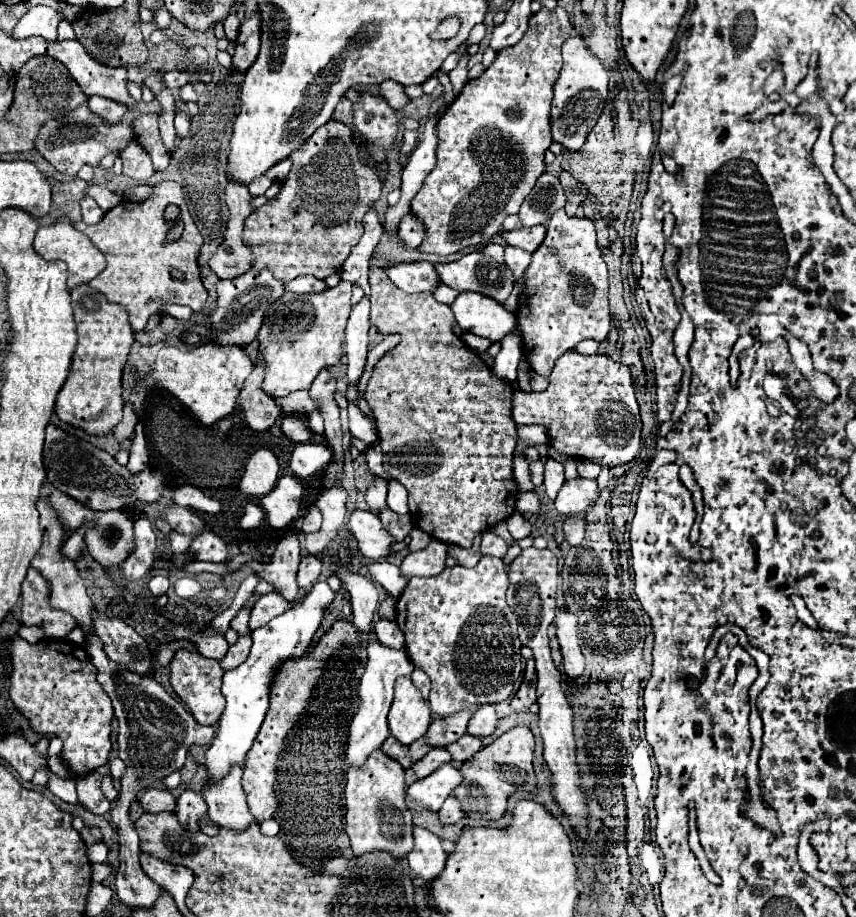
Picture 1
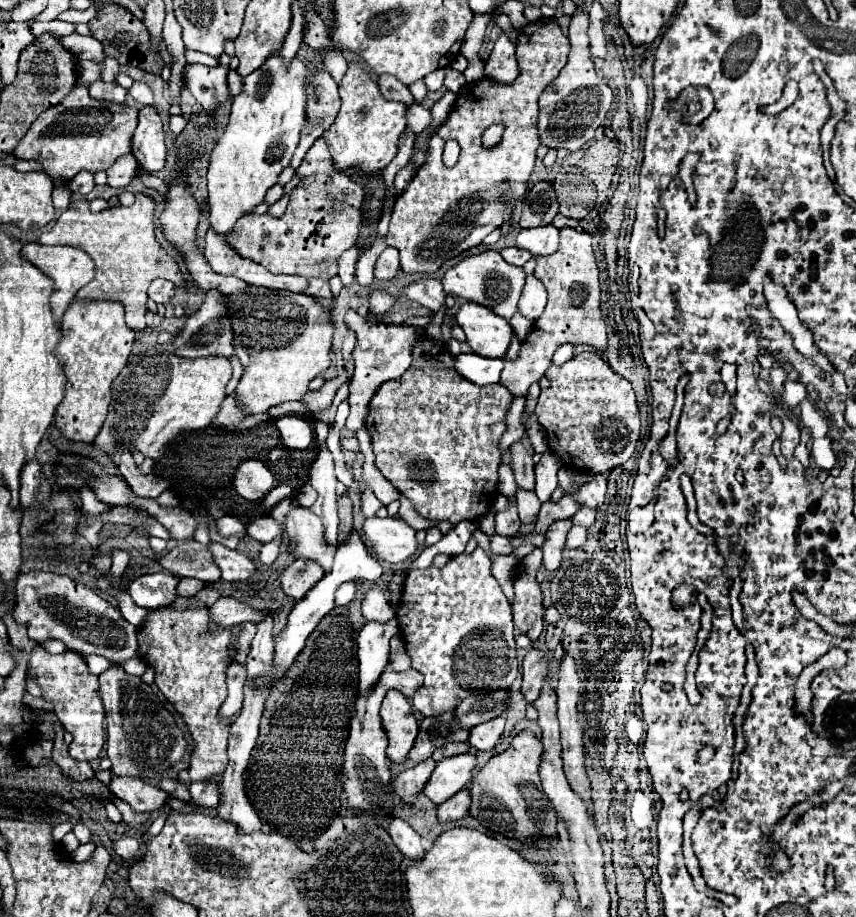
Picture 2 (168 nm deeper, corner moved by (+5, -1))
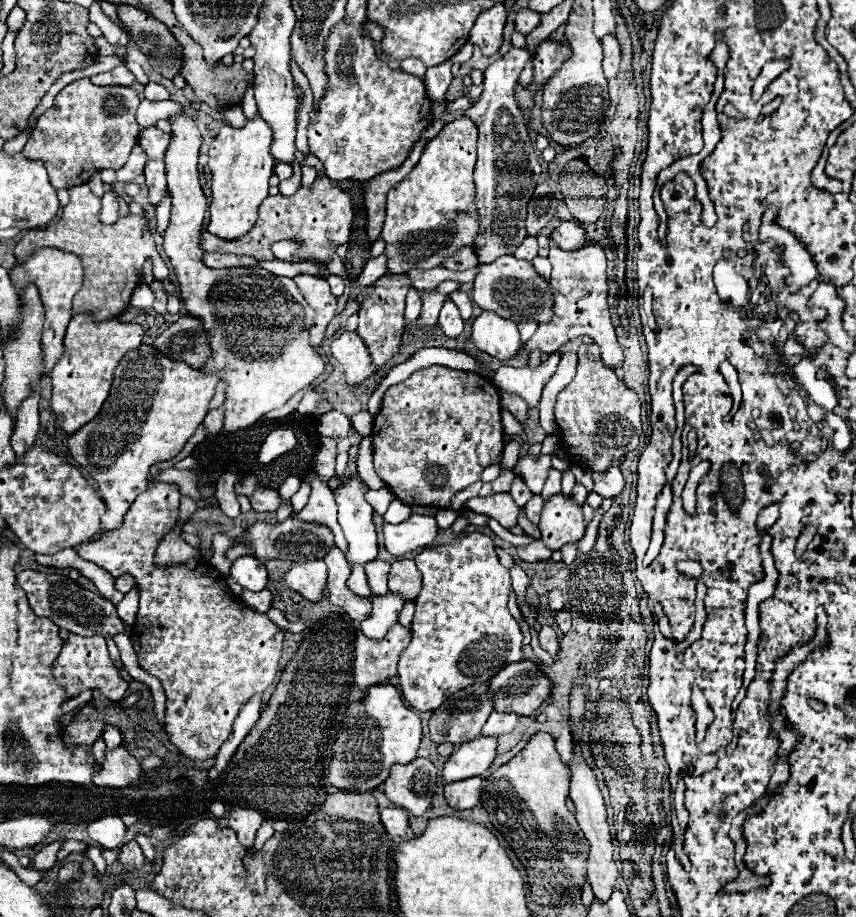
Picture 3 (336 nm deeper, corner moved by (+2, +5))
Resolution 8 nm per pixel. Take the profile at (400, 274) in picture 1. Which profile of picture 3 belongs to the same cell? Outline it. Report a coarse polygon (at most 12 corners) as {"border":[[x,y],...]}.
{"border":[[443,303],[439,323],[447,337],[457,337],[465,329],[457,305]]}

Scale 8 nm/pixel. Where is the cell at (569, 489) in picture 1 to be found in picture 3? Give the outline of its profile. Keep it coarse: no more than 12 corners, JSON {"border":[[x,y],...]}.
{"border":[[619,465],[593,473],[593,491],[617,497],[623,491]]}

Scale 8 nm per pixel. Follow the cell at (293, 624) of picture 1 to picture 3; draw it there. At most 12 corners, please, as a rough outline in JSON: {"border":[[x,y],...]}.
{"border":[[361,477],[335,489],[347,563],[377,559],[373,507]]}

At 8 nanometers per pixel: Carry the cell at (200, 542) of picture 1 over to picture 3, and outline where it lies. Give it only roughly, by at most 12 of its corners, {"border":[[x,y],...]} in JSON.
{"border":[[243,555],[229,573],[243,589],[261,591],[267,585],[265,565]]}

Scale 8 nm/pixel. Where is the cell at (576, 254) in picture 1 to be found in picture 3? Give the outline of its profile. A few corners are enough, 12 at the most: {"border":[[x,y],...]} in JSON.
{"border":[[599,243],[549,251],[553,319],[523,345],[545,355],[587,335],[623,361]]}

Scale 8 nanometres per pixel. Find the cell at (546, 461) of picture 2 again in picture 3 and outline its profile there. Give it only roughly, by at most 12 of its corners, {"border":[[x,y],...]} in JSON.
{"border":[[525,455],[515,473],[533,493],[541,493],[553,467],[551,455]]}

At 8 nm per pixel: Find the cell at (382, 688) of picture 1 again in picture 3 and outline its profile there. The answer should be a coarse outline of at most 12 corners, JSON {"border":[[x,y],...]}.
{"border":[[389,591],[373,597],[373,611],[359,629],[381,639],[399,623],[405,599]]}

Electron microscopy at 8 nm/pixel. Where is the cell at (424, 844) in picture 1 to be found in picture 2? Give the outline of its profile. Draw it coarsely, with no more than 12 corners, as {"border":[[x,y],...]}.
{"border":[[402,819],[388,823],[394,845],[408,857],[426,853],[422,837]]}

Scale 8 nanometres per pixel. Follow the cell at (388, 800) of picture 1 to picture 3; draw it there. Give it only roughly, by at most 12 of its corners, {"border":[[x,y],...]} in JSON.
{"border":[[393,627],[381,641],[357,633],[355,683],[365,701],[375,683],[397,677],[411,631]]}

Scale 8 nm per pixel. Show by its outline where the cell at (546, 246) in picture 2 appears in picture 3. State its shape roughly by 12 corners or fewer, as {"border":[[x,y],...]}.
{"border":[[561,221],[551,241],[563,251],[585,243],[585,231],[573,221]]}

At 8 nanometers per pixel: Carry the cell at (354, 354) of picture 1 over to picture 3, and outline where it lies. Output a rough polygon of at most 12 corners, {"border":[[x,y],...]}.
{"border":[[389,487],[379,491],[367,489],[369,505],[379,515],[385,515],[393,493]]}

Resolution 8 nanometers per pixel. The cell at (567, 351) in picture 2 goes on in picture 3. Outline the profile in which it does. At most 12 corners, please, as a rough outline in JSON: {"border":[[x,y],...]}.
{"border":[[561,353],[545,357],[537,369],[503,365],[493,383],[523,397],[529,407],[539,403]]}

